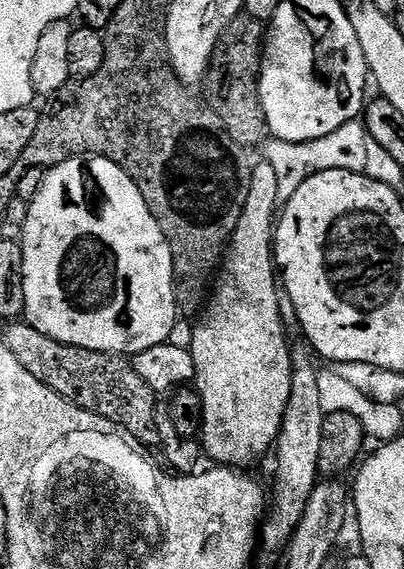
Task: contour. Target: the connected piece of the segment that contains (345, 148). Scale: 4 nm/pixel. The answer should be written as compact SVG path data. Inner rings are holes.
M353 120L335 129L323 138L309 142L285 142L272 138L263 147L264 160L271 165L278 178L279 204L283 205L294 196L299 185L313 177L315 173L343 169L363 173L366 167L367 153L371 149L368 132L360 120Z

